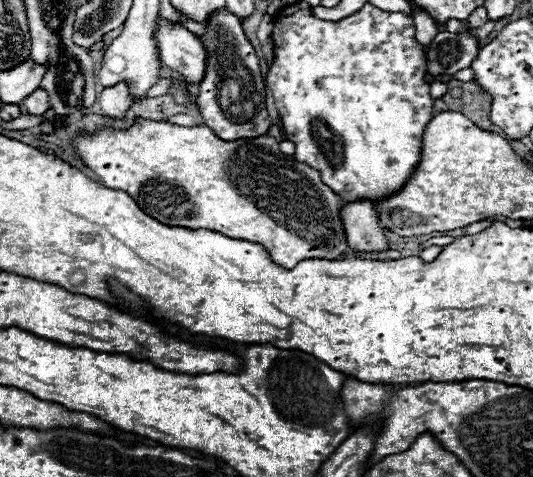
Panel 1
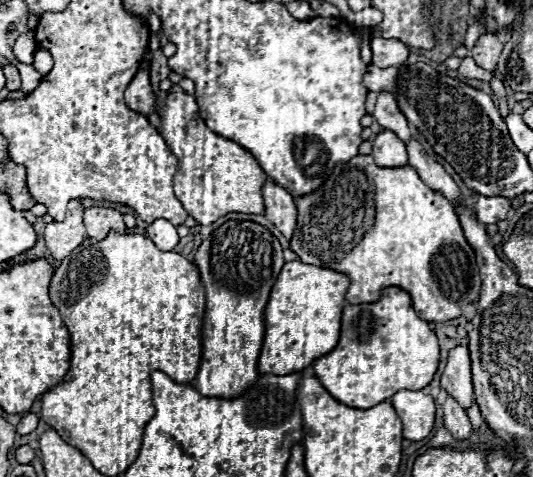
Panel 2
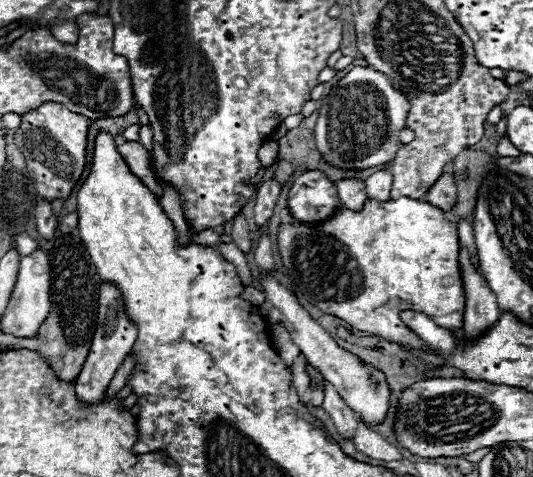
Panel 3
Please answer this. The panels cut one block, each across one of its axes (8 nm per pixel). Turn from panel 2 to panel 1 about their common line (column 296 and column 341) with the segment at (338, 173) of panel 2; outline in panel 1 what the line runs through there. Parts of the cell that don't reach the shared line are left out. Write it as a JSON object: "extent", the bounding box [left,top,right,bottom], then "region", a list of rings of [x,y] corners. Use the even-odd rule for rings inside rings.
{"extent":[74,120,348,268],"region":[[[140,120],[138,124],[134,124],[128,130],[100,130],[96,134],[86,134],[82,138],[76,138],[74,142],[78,156],[84,160],[86,168],[90,172],[94,172],[100,182],[106,188],[114,188],[114,190],[122,190],[128,196],[132,196],[136,200],[136,204],[140,204],[140,208],[144,212],[148,212],[152,218],[160,220],[162,224],[168,226],[182,226],[182,228],[192,228],[192,230],[212,230],[212,232],[220,232],[228,238],[236,238],[236,240],[248,240],[248,242],[256,242],[256,244],[264,244],[264,248],[268,248],[272,260],[276,260],[276,264],[284,266],[284,268],[294,268],[298,262],[306,260],[306,258],[326,258],[326,260],[338,260],[346,250],[348,250],[348,242],[346,242],[346,234],[344,234],[344,226],[342,226],[342,216],[340,210],[346,204],[336,192],[332,192],[320,178],[318,170],[310,168],[304,162],[294,160],[294,156],[282,154],[278,148],[278,140],[272,136],[258,136],[258,138],[240,138],[234,142],[226,142],[222,138],[218,138],[208,126],[178,126],[178,124],[170,124],[170,122],[156,122],[156,120]]]}

